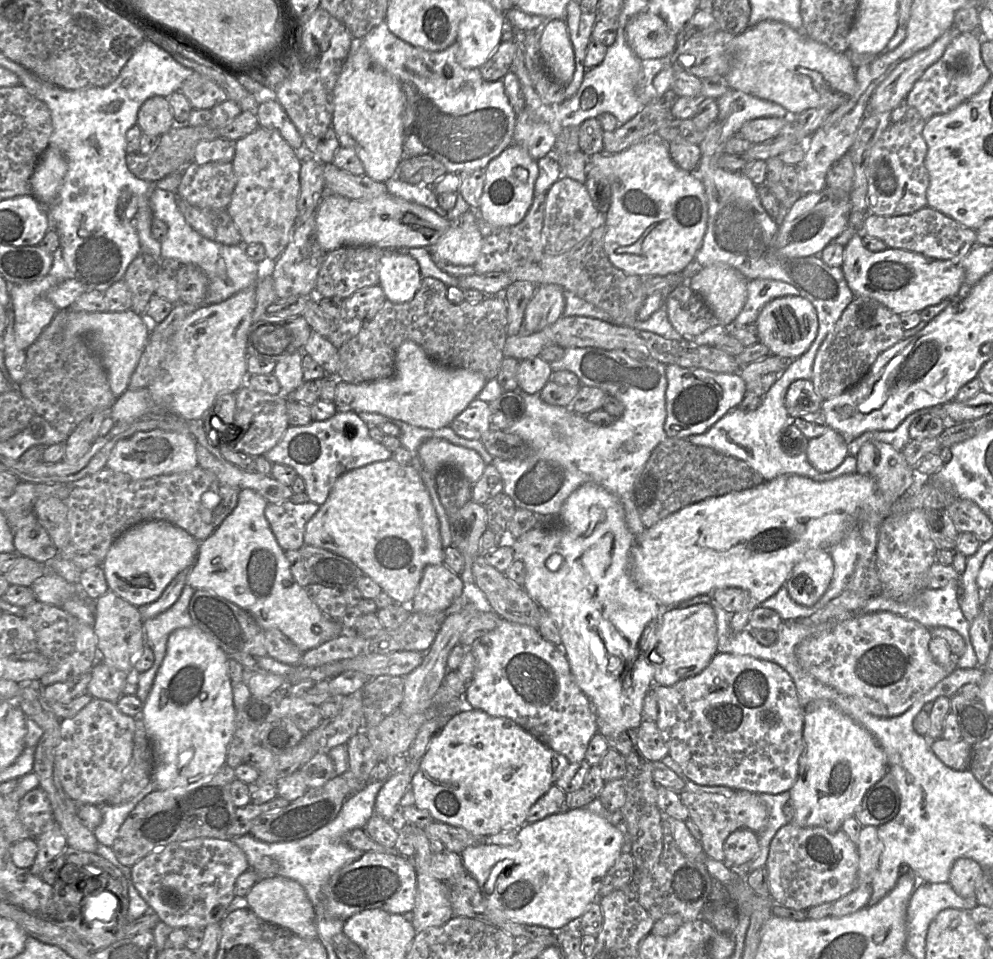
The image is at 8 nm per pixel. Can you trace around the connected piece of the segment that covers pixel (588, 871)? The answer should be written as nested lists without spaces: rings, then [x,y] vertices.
[[[582,807],[524,824],[519,829],[514,845],[501,846],[482,842],[465,848],[460,856],[466,871],[477,881],[489,906],[514,922],[560,930],[580,918],[591,903],[598,901],[603,878],[622,853],[623,842],[624,836],[619,827]]]

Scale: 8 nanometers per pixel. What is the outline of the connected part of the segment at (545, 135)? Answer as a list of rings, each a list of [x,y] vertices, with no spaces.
[[[526,110],[517,118],[513,134],[513,143],[524,147],[534,160],[548,155],[554,150],[557,136],[545,122],[533,121]]]

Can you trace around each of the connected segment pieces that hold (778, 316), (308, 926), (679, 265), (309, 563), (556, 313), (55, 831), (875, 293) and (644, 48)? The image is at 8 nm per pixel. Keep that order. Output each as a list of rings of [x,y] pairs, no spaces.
[[[783,296],[768,302],[761,310],[755,325],[760,343],[773,355],[796,359],[804,354],[815,340],[818,332],[818,316],[809,300],[802,296]]]
[[[283,876],[259,879],[243,899],[245,907],[261,919],[286,928],[306,939],[317,938],[316,913],[303,887]]]
[[[648,135],[637,143],[629,146],[617,154],[595,153],[589,157],[589,166],[598,169],[610,182],[612,189],[612,201],[610,208],[603,216],[605,225],[604,250],[610,262],[618,269],[623,270],[629,275],[638,275],[642,277],[662,276],[670,274],[681,274],[687,265],[695,260],[707,228],[708,220],[708,202],[705,188],[695,172],[688,172],[681,169],[672,160],[667,143],[658,135]]]
[[[303,545],[299,549],[313,584],[336,589],[340,592],[356,588],[364,575],[351,560],[329,550]]]
[[[558,284],[538,285],[528,303],[522,323],[522,332],[532,334],[542,331],[563,315],[565,309],[564,289]]]
[[[52,821],[44,832],[33,838],[38,844],[38,852],[29,870],[34,875],[40,875],[46,865],[54,861],[68,845],[66,837],[56,821]]]
[[[859,232],[850,239],[845,246],[841,265],[854,296],[874,299],[900,315],[921,312],[958,294],[965,277],[964,269],[959,263],[889,247],[880,252],[871,252],[863,246],[863,236],[866,235]]]
[[[646,10],[637,14],[625,27],[626,40],[641,60],[666,60],[678,45],[677,35],[655,12]]]

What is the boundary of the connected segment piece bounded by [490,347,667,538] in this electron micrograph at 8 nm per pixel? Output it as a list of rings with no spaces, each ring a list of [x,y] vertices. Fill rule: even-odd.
[[[597,347],[567,348],[565,355],[550,363],[553,372],[568,370],[579,378],[581,385],[599,388],[607,395],[619,400],[624,406],[623,414],[609,426],[589,422],[584,415],[573,412],[569,407],[554,406],[544,402],[539,394],[522,392],[525,412],[520,421],[503,430],[519,436],[529,447],[529,455],[524,459],[501,459],[495,457],[492,465],[501,474],[504,482],[503,493],[507,494],[517,508],[532,511],[537,516],[559,513],[566,499],[581,485],[592,482],[615,495],[621,502],[629,530],[635,536],[644,533],[644,527],[634,502],[634,485],[645,467],[652,451],[667,438],[664,431],[666,420],[665,392],[667,387],[666,365],[647,358],[636,360],[624,350],[605,350]]]

